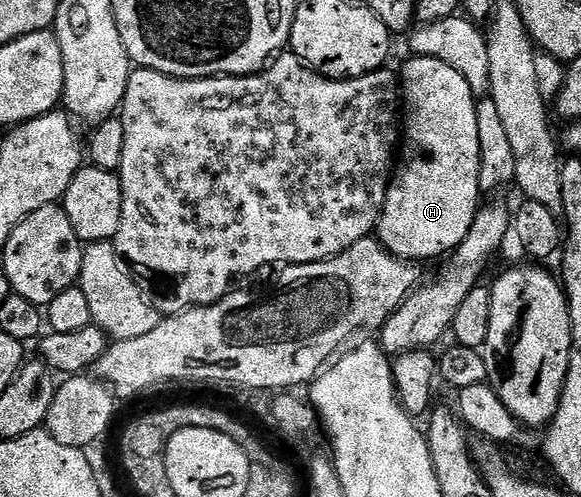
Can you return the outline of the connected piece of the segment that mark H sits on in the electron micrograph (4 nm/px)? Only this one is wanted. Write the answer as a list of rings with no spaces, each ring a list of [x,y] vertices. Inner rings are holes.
[[[410,57],[410,62],[402,70],[399,70],[399,89],[403,95],[403,138],[409,141],[409,150],[402,149],[399,154],[399,169],[395,177],[390,181],[387,200],[385,201],[385,213],[379,223],[379,241],[386,250],[395,258],[402,260],[418,260],[417,258],[437,258],[440,254],[456,251],[457,247],[465,241],[469,235],[469,229],[473,227],[477,214],[477,201],[483,198],[480,186],[481,148],[479,138],[478,99],[475,97],[471,84],[451,68],[451,64],[443,64],[443,60],[434,58]]]

